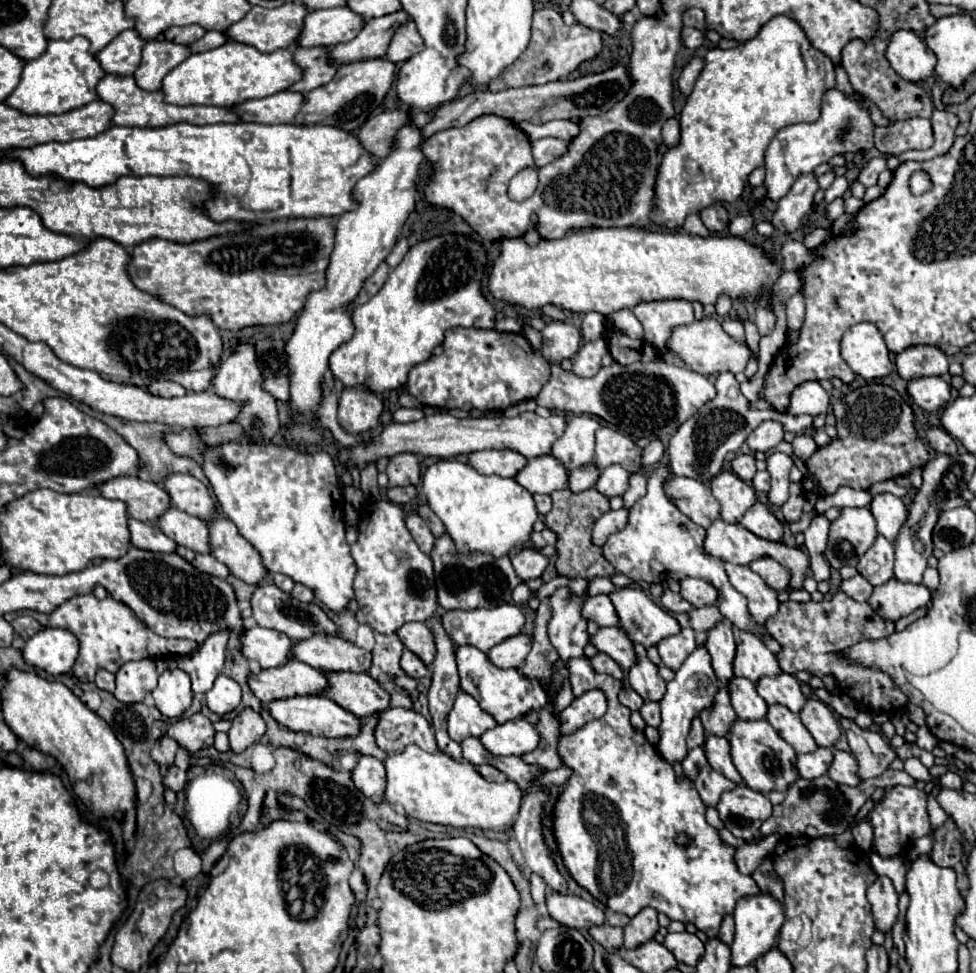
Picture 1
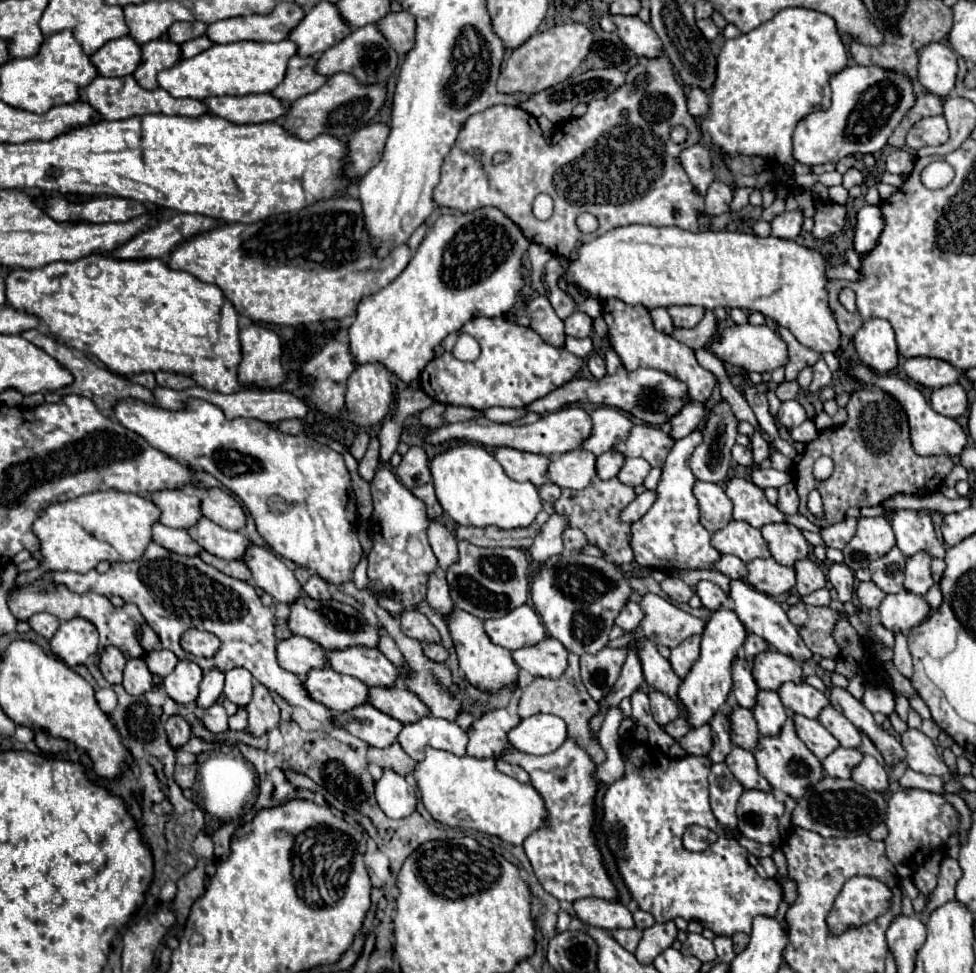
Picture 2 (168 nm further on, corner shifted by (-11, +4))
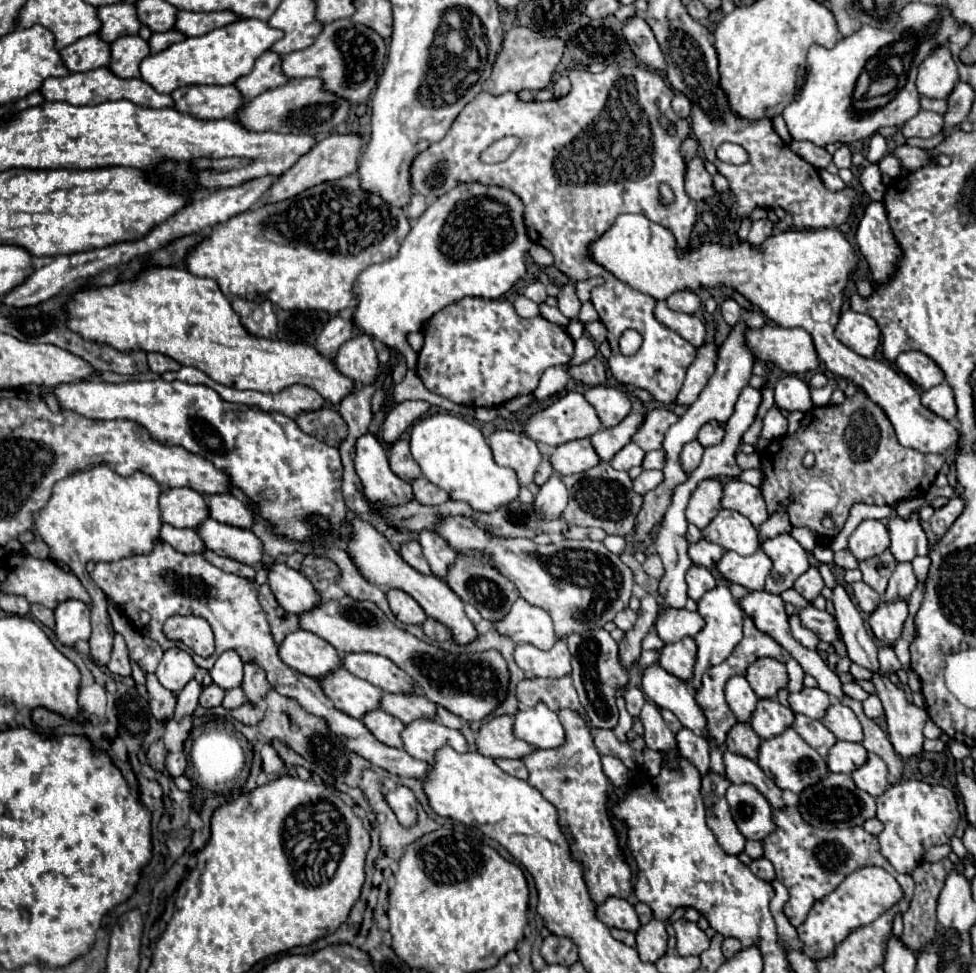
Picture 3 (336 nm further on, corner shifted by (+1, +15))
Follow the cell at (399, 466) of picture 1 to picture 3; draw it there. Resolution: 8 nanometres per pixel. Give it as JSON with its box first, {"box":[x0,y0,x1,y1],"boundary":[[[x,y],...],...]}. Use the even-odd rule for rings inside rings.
{"box":[389,439,421,481],"boundary":[[[399,439],[399,441],[393,443],[393,447],[389,451],[389,465],[391,465],[391,471],[399,479],[405,479],[405,481],[413,481],[421,475],[419,465],[411,457],[409,441],[405,441],[405,439]]]}

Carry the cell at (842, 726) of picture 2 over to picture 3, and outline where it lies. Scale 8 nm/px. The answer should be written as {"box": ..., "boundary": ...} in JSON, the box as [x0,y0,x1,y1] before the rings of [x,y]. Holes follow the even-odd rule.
{"box":[821,703,863,743],"boundary":[[[841,703],[829,705],[829,709],[825,711],[825,717],[821,719],[821,723],[837,739],[855,741],[855,743],[859,743],[863,739],[863,731],[861,731],[861,725],[859,725],[855,713],[851,713],[851,709],[845,707],[845,705],[841,705]]]}

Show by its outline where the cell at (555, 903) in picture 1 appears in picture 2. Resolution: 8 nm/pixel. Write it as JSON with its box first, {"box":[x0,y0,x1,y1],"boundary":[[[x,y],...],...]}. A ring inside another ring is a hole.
{"box":[573,898,635,930],"boundary":[[[583,898],[573,904],[573,910],[577,918],[583,922],[605,928],[605,930],[617,930],[617,928],[635,928],[631,912],[621,902],[607,902],[599,898]]]}

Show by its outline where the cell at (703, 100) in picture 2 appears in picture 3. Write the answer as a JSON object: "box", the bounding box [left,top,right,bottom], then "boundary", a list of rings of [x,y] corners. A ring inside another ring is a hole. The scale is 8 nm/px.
{"box":[673,93,691,117],"boundary":[[[677,93],[675,97],[673,97],[673,111],[675,113],[679,113],[681,117],[689,117],[689,111],[691,111],[691,103],[689,103],[689,99],[683,95],[683,93]]]}

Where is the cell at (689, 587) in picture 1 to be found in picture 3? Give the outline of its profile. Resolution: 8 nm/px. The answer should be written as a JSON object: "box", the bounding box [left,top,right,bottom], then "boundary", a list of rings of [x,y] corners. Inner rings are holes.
{"box":[687,565,717,601],"boundary":[[[691,565],[687,571],[687,587],[689,587],[689,591],[687,591],[689,597],[693,601],[699,601],[707,591],[717,587],[717,581],[709,569],[699,567],[699,565]]]}

